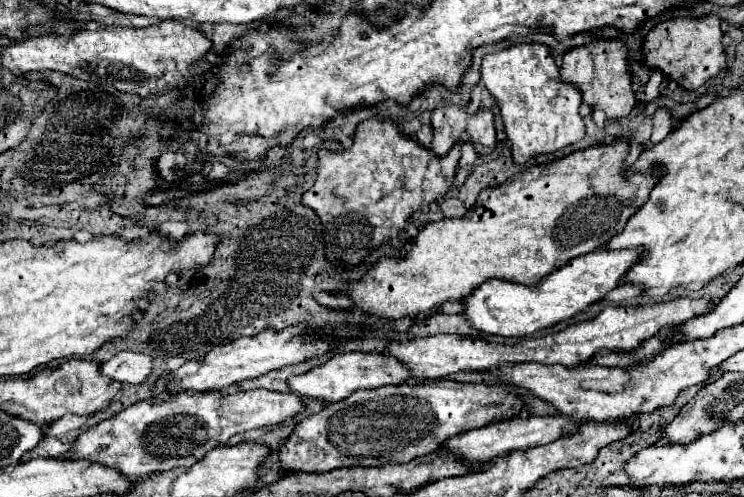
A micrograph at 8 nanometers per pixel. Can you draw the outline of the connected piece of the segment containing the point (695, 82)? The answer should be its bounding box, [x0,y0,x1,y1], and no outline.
[643,14,727,90]

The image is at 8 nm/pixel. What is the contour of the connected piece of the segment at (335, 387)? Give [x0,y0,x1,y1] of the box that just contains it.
[287,352,409,402]

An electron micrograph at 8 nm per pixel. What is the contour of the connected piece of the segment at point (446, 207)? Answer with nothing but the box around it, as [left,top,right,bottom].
[439,198,467,218]

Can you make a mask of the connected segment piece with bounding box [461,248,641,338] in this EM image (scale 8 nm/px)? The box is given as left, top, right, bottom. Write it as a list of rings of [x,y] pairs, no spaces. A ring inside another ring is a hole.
[[[599,248],[593,254],[569,260],[563,268],[547,274],[535,286],[523,286],[507,280],[487,280],[473,294],[463,298],[465,320],[487,334],[499,334],[509,338],[523,338],[541,328],[557,324],[565,318],[583,312],[593,302],[601,300],[609,290],[617,288],[623,274],[633,262],[637,262],[641,250],[605,250]]]

